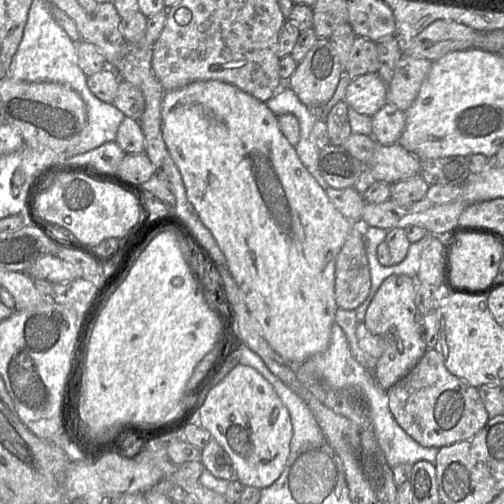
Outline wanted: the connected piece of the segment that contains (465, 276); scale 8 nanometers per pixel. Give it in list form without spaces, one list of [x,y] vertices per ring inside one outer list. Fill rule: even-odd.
[[[456,235],[448,258],[448,280],[456,288],[483,288],[497,275],[501,260],[502,248],[492,237]]]

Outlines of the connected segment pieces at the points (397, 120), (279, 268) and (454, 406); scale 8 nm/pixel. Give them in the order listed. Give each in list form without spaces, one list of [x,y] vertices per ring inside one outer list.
[[[386,103],[372,116],[372,137],[380,145],[396,144],[405,125],[405,112],[392,103]]]
[[[218,80],[195,81],[164,93],[161,108],[161,131],[167,150],[181,173],[187,198],[225,255],[229,271],[243,293],[248,310],[259,323],[269,345],[283,359],[292,363],[302,363],[311,356],[325,351],[330,342],[331,327],[335,322],[335,313],[338,309],[334,295],[336,258],[348,235],[359,225],[345,218],[336,209],[326,191],[305,168],[295,146],[282,133],[278,116],[267,107],[266,103],[231,84]]]
[[[428,349],[416,365],[387,390],[387,395],[390,411],[397,423],[424,447],[441,448],[470,439],[490,419],[478,388],[453,375],[435,349]]]

